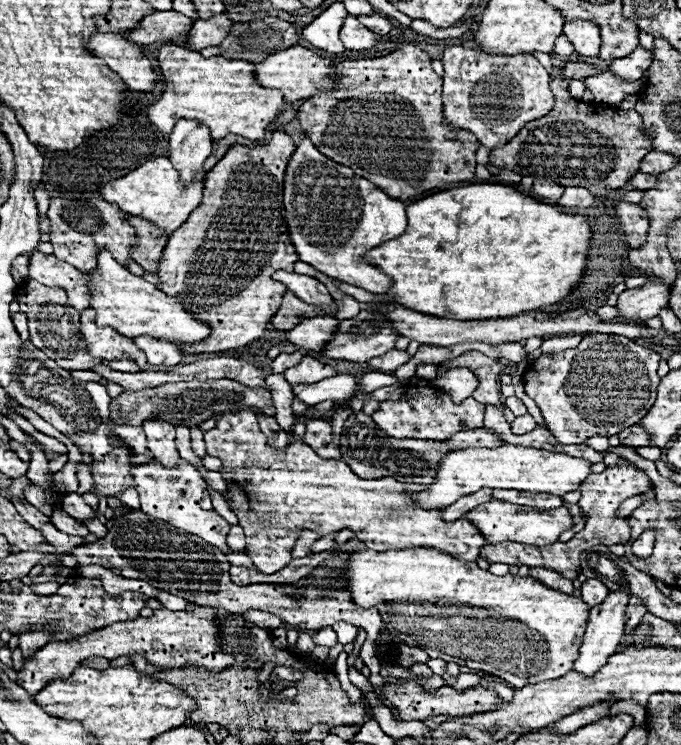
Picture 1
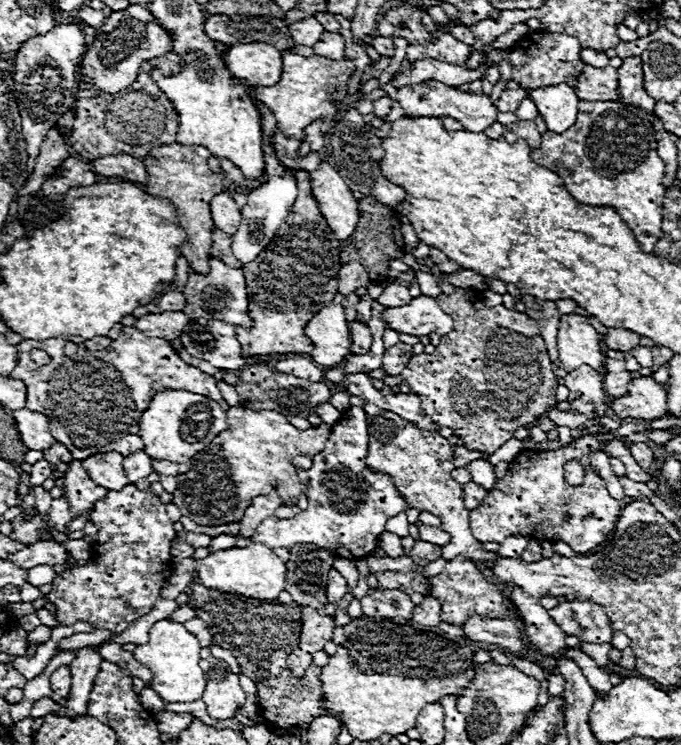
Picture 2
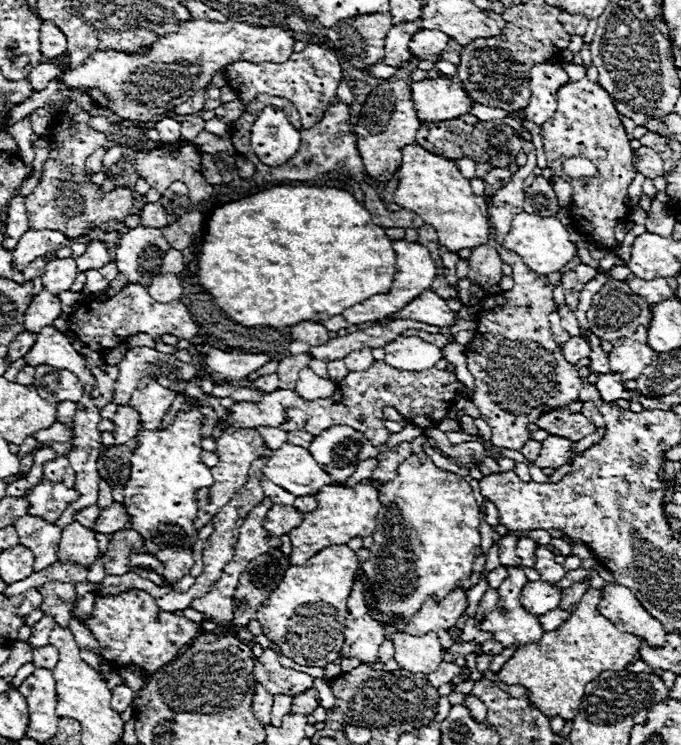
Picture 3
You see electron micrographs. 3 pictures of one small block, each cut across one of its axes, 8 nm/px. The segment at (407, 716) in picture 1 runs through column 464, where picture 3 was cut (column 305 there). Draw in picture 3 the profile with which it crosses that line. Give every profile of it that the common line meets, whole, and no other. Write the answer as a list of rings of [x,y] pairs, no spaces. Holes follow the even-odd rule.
[[[310,688],[298,696],[294,696],[292,700],[292,712],[304,712],[304,716],[312,714],[318,708],[320,700],[318,700],[318,690]]]

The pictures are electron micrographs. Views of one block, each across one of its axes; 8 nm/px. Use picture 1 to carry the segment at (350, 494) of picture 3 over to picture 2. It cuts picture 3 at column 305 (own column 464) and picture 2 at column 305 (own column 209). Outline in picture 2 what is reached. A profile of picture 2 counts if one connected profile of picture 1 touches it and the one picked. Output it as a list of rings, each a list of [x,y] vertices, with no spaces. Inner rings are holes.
[[[232,406],[226,416],[230,428],[220,432],[220,436],[216,436],[216,440],[212,440],[204,452],[198,452],[192,460],[180,464],[180,472],[176,476],[178,488],[172,492],[172,504],[178,506],[182,516],[188,516],[202,526],[218,526],[242,520],[252,498],[268,494],[274,484],[278,484],[278,494],[282,496],[284,506],[296,504],[304,486],[300,484],[296,466],[290,464],[290,458],[296,454],[312,458],[324,448],[330,434],[328,424],[300,432],[274,410],[254,412]]]

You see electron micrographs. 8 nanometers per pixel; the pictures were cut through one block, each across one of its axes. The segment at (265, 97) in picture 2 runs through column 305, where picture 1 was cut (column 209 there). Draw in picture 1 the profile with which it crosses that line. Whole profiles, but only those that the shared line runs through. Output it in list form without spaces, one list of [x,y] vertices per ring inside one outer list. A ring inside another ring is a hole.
[[[162,44],[158,50],[158,64],[164,78],[164,92],[154,104],[144,108],[144,112],[148,122],[162,134],[170,134],[176,120],[188,118],[208,124],[212,140],[226,134],[264,140],[266,126],[284,110],[286,100],[282,98],[282,92],[262,88],[254,80],[254,66],[246,60],[230,60],[222,56],[204,58],[200,52],[188,48]]]

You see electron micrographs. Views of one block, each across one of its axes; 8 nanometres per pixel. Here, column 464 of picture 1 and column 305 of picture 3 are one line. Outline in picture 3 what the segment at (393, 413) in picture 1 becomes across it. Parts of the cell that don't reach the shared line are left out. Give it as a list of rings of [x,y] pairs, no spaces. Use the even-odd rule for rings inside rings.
[[[374,362],[368,370],[362,372],[348,372],[348,376],[336,384],[336,392],[330,398],[324,400],[304,400],[294,390],[276,390],[272,394],[266,394],[260,404],[236,404],[230,408],[232,418],[224,420],[226,426],[236,424],[238,428],[256,428],[256,426],[272,426],[286,432],[304,428],[306,432],[312,432],[314,436],[330,426],[350,426],[358,432],[364,432],[372,444],[384,444],[390,436],[390,432],[384,428],[384,424],[374,424],[372,416],[384,420],[382,408],[394,406],[402,418],[412,422],[418,428],[432,428],[436,426],[448,412],[450,404],[456,398],[456,390],[464,390],[464,386],[456,380],[456,376],[450,370],[438,370],[430,368],[424,372],[410,372],[410,370],[398,370],[392,368],[388,362]]]

